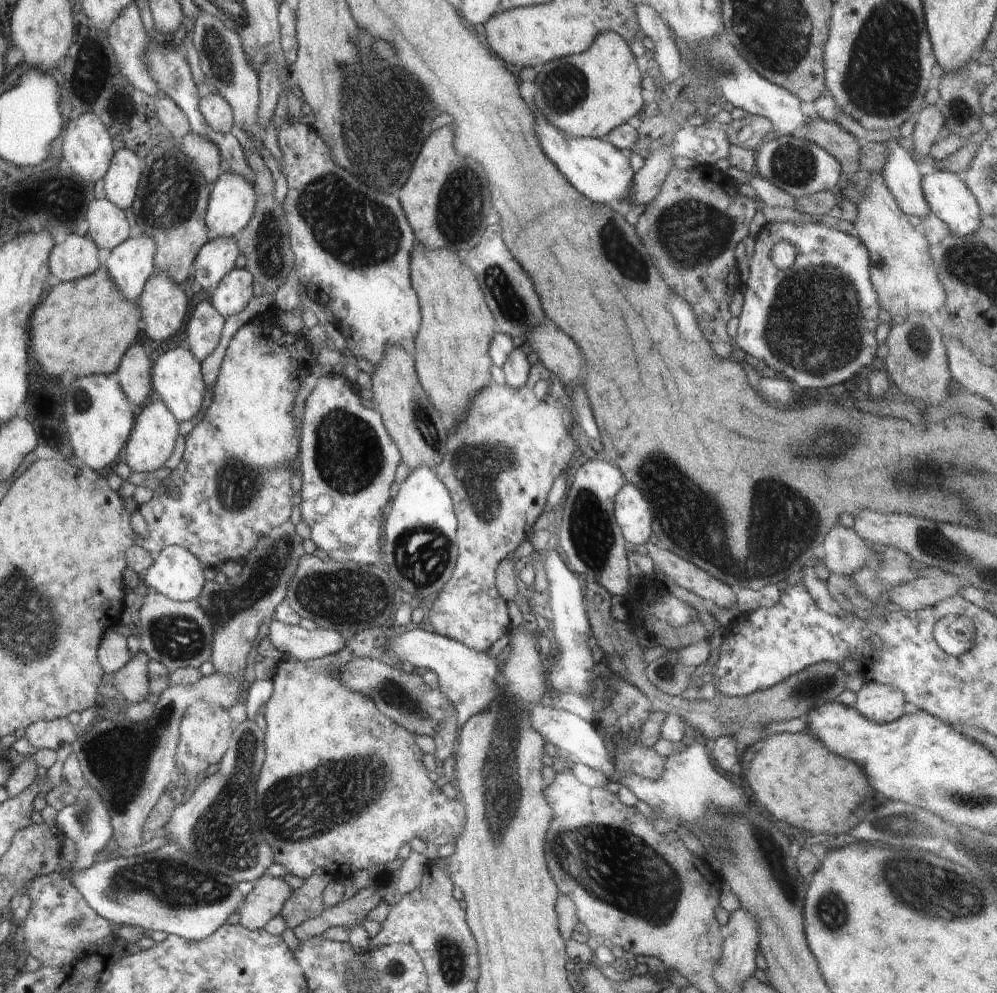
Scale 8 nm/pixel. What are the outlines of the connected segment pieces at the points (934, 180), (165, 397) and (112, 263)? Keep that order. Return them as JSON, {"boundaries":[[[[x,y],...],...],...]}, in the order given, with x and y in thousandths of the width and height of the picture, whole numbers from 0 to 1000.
{"boundaries":[[[[939,170],[938,173],[926,177],[924,188],[935,216],[946,222],[956,234],[956,237],[969,238],[983,229],[982,205],[979,198],[969,187],[965,177],[960,176],[958,173]]],[[[190,348],[178,349],[160,356],[154,364],[153,386],[156,401],[159,401],[179,425],[191,423],[203,411],[206,385],[202,374],[202,364],[196,361]]],[[[137,233],[136,238],[113,250],[106,263],[109,277],[123,297],[135,305],[140,301],[150,278],[156,274],[156,251],[155,242],[151,238]]]]}

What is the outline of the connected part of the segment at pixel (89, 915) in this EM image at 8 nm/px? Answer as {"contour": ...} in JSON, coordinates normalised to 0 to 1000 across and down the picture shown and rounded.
{"contour":[[[59,875],[37,882],[28,891],[26,899],[31,913],[23,928],[24,951],[27,960],[44,973],[64,974],[72,971],[90,954],[101,954],[104,946],[114,937],[115,932],[101,923]]]}

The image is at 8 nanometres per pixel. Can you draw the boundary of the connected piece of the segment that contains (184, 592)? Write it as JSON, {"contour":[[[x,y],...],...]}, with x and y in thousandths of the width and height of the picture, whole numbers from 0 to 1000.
{"contour":[[[173,549],[155,559],[152,570],[145,574],[142,583],[151,596],[163,598],[174,605],[199,604],[207,585],[204,574],[205,570],[188,552]]]}

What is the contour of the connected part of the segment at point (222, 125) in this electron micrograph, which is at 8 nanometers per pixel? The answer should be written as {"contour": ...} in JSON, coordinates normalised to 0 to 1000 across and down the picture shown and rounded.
{"contour":[[[206,92],[200,101],[200,110],[205,121],[220,134],[228,134],[234,126],[234,113],[221,95]]]}

